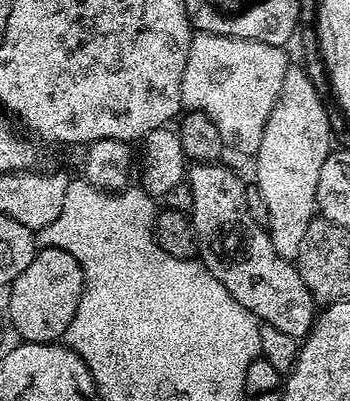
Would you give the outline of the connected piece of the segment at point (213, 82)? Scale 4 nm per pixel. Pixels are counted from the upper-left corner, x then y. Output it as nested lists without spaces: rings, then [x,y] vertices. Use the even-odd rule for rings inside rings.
[[[195,32],[190,39],[188,63],[184,67],[183,106],[208,115],[208,119],[216,123],[227,150],[235,149],[253,158],[260,147],[264,123],[280,95],[280,87],[284,87],[284,75],[292,68],[286,51],[280,45]]]

